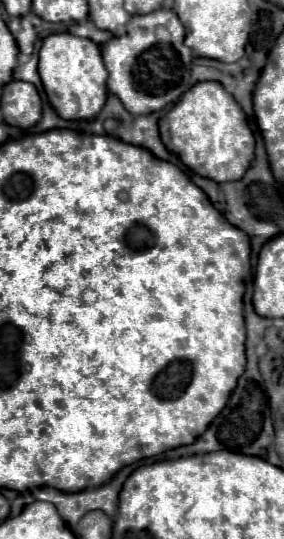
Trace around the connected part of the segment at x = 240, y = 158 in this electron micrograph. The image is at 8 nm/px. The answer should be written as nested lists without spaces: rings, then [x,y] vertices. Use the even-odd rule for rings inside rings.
[[[202,81],[188,89],[158,125],[166,149],[176,153],[194,173],[216,183],[238,181],[254,159],[254,135],[246,123],[246,115],[216,81]]]

